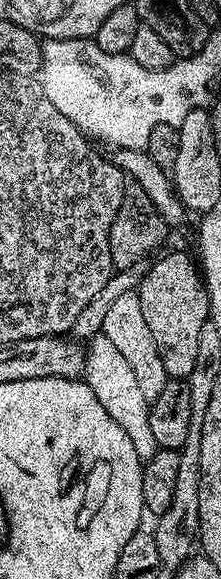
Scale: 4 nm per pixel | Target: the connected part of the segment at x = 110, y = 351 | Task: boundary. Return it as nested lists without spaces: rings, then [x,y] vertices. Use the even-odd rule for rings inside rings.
[[[104,334],[96,335],[89,340],[86,347],[86,370],[84,372],[84,382],[96,393],[96,401],[108,409],[108,417],[132,437],[132,445],[136,445],[136,453],[144,461],[150,459],[160,449],[156,445],[156,437],[152,437],[152,425],[148,425],[150,409],[144,393],[140,393],[140,384],[136,382],[136,376],[128,366],[128,361],[124,361],[124,356],[112,341]]]

